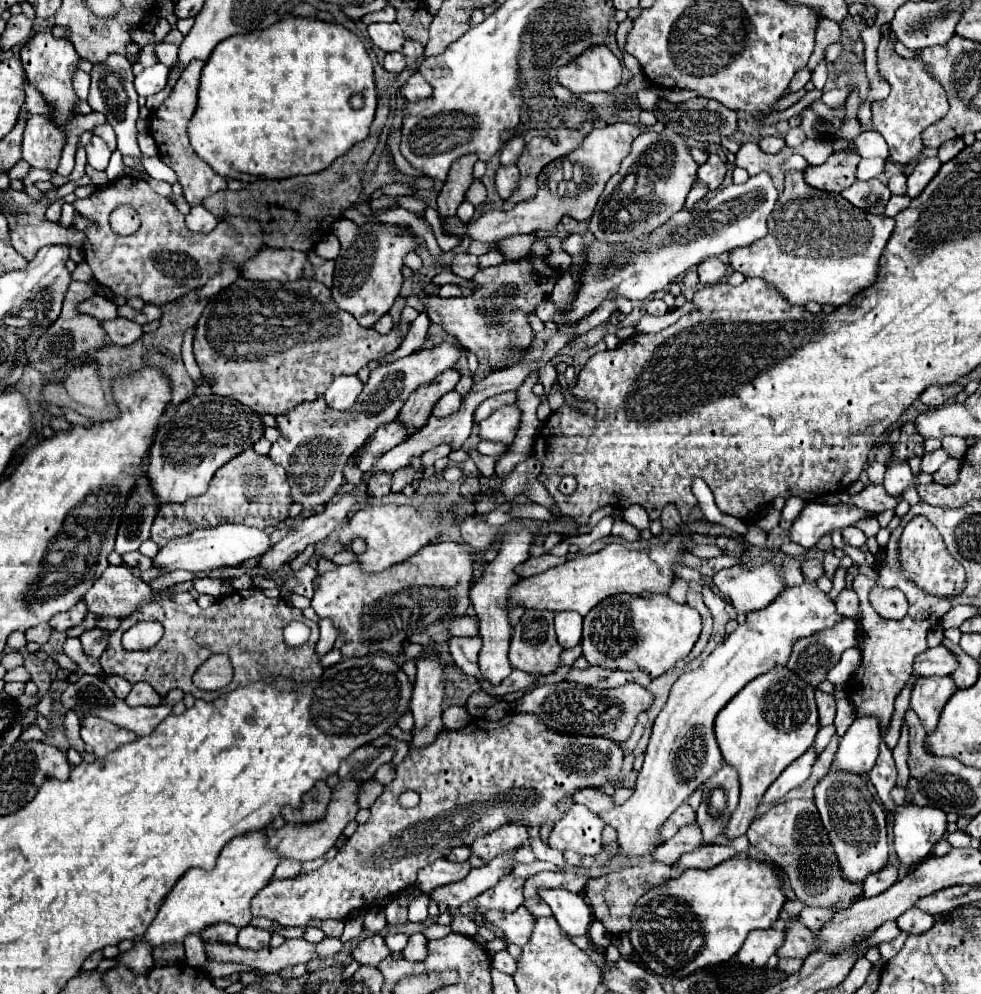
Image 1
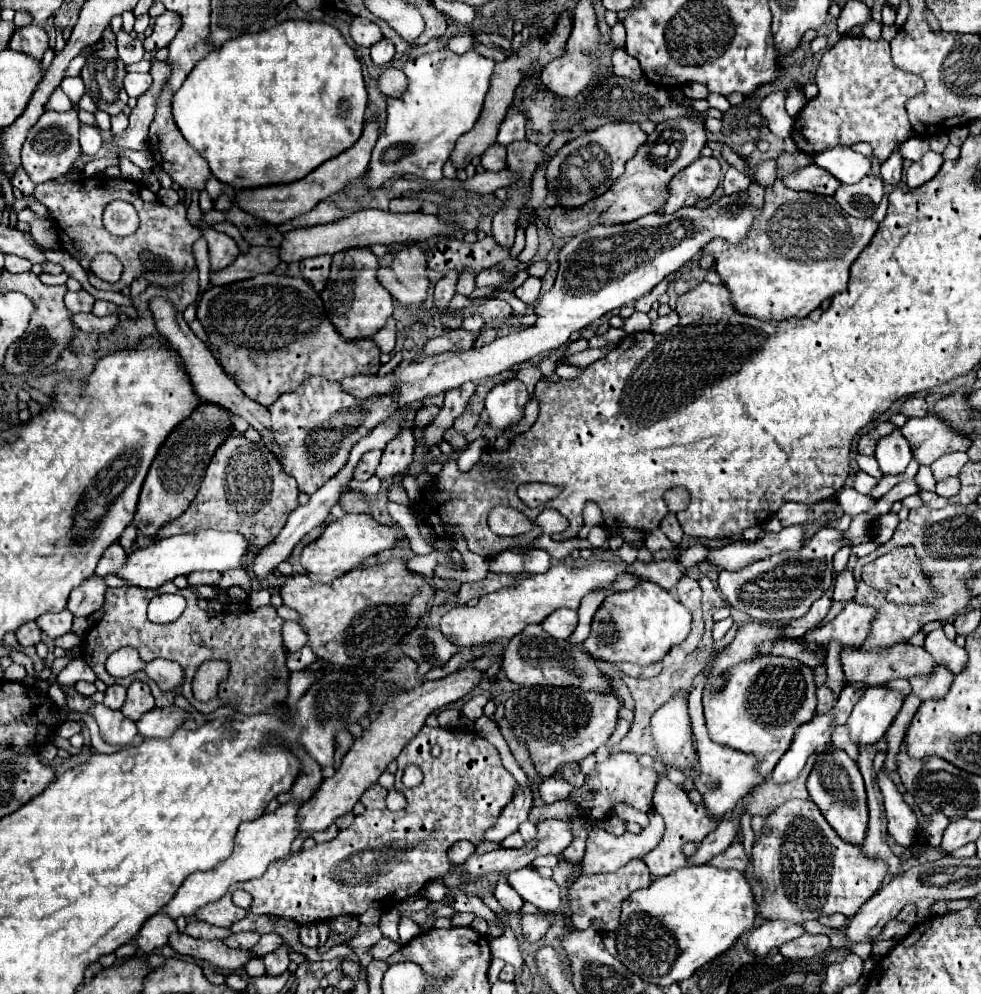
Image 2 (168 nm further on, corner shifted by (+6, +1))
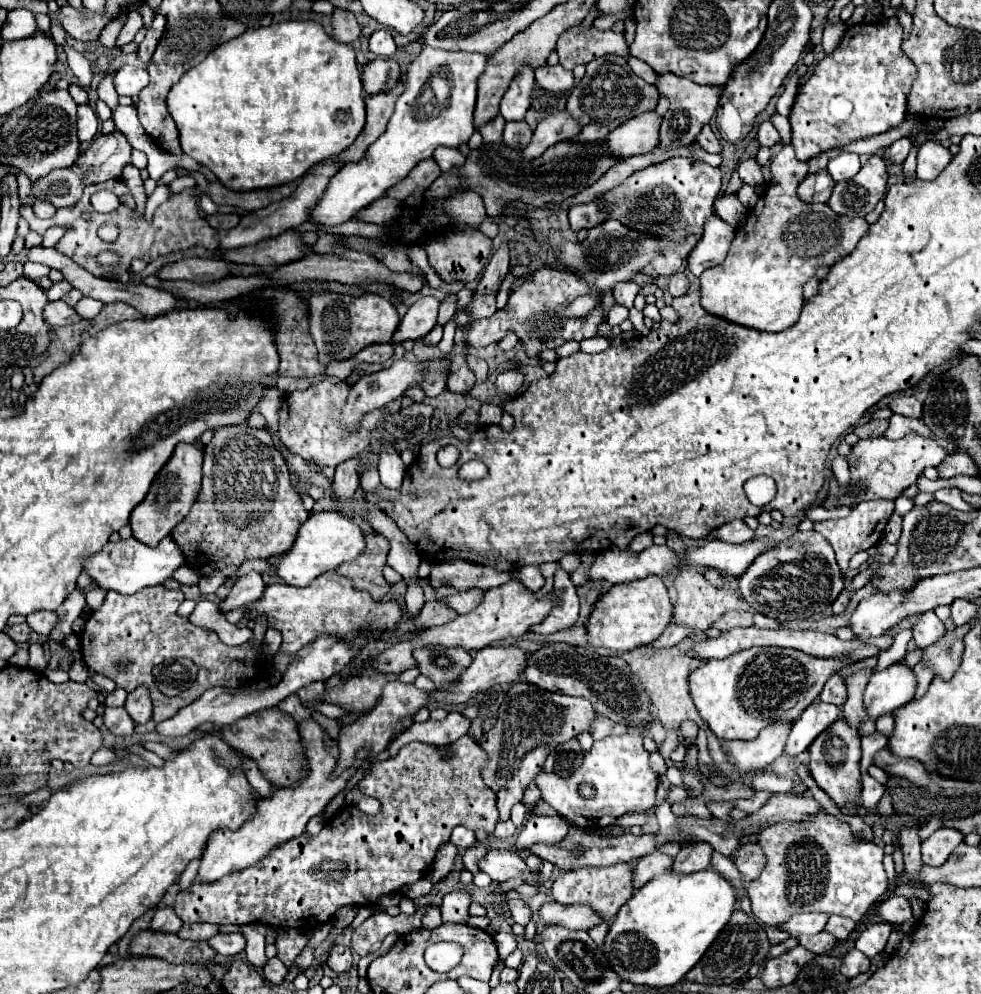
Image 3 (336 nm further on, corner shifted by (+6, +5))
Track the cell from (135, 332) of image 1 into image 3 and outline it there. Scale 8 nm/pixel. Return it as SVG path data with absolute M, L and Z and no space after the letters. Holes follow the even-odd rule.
M52 301L48 307L44 307L44 321L50 327L62 327L62 325L72 325L78 323L80 317L78 313L66 305L64 301Z

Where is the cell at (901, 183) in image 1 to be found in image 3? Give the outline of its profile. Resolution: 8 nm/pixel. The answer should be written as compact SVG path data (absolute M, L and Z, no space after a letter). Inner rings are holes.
M898 139L898 141L894 141L890 145L890 161L902 165L906 161L910 149L912 149L912 141L910 139Z

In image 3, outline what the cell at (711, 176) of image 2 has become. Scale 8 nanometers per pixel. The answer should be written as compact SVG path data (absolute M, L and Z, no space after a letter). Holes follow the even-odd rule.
M674 157L664 163L650 165L644 171L636 171L630 175L624 183L610 189L606 199L606 211L600 203L586 203L586 205L574 205L568 211L570 225L574 231L580 229L592 229L592 225L604 223L604 219L616 219L628 225L630 229L636 229L646 235L656 235L656 239L664 239L660 233L668 233L672 229L684 229L686 239L680 243L680 247L668 247L664 253L656 253L648 267L644 267L644 275L674 275L682 263L686 261L692 247L702 237L702 225L704 221L714 213L714 201L720 193L720 169L694 159L682 159ZM652 227L658 233L652 233Z

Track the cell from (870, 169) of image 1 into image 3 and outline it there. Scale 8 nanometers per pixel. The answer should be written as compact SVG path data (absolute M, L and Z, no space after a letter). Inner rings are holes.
M838 153L838 155L832 155L830 163L828 163L828 173L832 175L834 181L844 181L844 179L850 179L854 177L854 173L860 169L860 159L858 155L854 153Z

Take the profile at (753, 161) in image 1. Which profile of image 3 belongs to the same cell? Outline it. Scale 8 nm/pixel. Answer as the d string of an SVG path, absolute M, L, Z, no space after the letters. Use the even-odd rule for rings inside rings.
M704 125L702 127L702 131L698 133L698 137L696 137L696 143L702 147L702 149L706 149L706 151L710 151L710 153L720 153L720 141L718 141L718 137L712 133L712 129L710 129L710 125Z

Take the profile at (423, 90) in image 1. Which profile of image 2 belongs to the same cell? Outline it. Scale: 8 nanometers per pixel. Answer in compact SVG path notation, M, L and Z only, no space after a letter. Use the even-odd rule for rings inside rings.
M394 67L384 69L380 75L380 81L378 81L378 89L388 97L400 97L406 89L404 73L400 69L394 69Z

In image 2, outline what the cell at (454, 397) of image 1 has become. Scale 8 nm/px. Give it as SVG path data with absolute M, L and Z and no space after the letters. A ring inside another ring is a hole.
M424 405L424 407L420 409L420 413L416 415L416 429L414 429L414 437L416 437L416 439L420 437L422 427L426 427L430 421L434 421L434 417L438 415L438 411L440 411L438 405Z

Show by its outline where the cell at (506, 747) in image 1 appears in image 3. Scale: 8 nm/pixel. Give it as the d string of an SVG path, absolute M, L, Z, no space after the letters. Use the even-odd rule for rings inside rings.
M468 735L460 737L452 745L450 759L444 759L440 749L428 743L408 743L404 745L396 757L386 761L376 761L372 773L360 781L360 789L378 799L382 809L376 815L366 815L356 807L344 807L336 817L332 817L318 835L302 833L284 845L278 845L276 851L268 853L264 861L228 873L214 881L212 885L204 885L204 881L194 879L194 883L180 891L174 901L174 911L182 917L184 923L264 923L272 927L296 927L310 931L314 923L326 923L334 913L344 905L374 905L380 897L398 891L402 887L412 885L420 877L428 873L428 867L442 843L446 843L456 825L464 825L468 829L484 829L486 833L494 831L498 823L496 795L488 789L480 777L480 767L488 761L488 755L480 749L476 741Z

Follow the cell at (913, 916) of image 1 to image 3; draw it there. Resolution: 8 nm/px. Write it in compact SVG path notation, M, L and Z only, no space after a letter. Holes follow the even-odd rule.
M888 923L870 925L866 931L860 933L860 937L856 941L856 949L860 949L866 957L872 959L884 951L890 933L892 933L892 925L888 925Z

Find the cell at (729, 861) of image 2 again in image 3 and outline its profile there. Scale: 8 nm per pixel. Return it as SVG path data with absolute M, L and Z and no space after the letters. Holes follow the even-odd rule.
M746 843L740 851L738 857L734 859L736 867L740 869L740 873L744 875L746 881L756 879L762 869L764 869L764 851L760 849L758 843Z

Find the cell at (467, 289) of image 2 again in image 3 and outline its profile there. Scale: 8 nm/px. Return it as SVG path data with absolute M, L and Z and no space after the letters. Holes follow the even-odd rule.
M448 295L442 305L440 305L440 311L438 311L438 325L446 325L456 313L456 295Z

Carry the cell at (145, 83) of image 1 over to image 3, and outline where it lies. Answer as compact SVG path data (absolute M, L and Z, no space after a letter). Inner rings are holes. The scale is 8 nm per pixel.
M124 65L114 75L114 87L118 95L130 95L130 97L138 95L146 85L148 85L148 71L144 67Z

